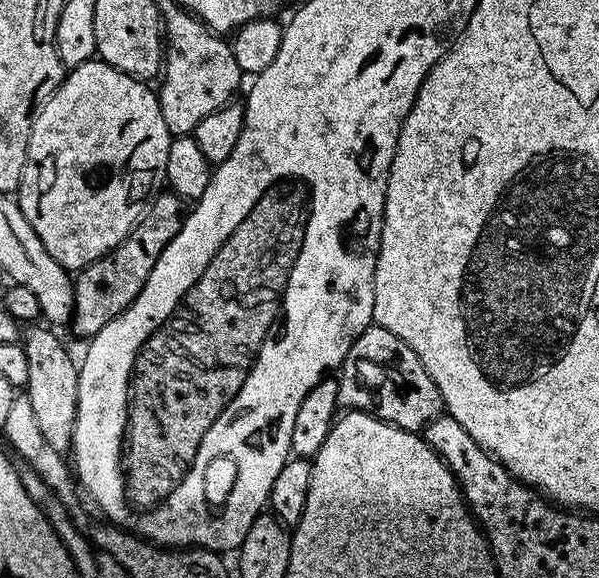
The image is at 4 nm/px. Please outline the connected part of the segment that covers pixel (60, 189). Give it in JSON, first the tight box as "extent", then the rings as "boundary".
{"extent":[17,60,173,272],"boundary":[[[92,60],[74,67],[64,77],[61,85],[44,101],[47,103],[44,104],[43,111],[40,114],[38,111],[34,115],[29,144],[27,145],[25,168],[17,191],[17,201],[25,220],[29,220],[33,232],[37,232],[37,240],[41,240],[41,244],[45,244],[45,252],[49,252],[49,256],[53,256],[53,260],[57,260],[57,264],[64,266],[68,272],[84,270],[89,264],[93,264],[101,256],[105,256],[113,248],[117,248],[117,244],[121,244],[121,240],[127,238],[127,233],[147,213],[149,200],[156,197],[157,189],[155,190],[153,183],[131,182],[131,174],[143,174],[146,170],[162,171],[169,160],[169,148],[173,141],[173,135],[169,132],[169,128],[161,116],[158,93],[154,89],[150,90],[147,86],[150,85],[146,81],[129,76],[105,61]]]}

